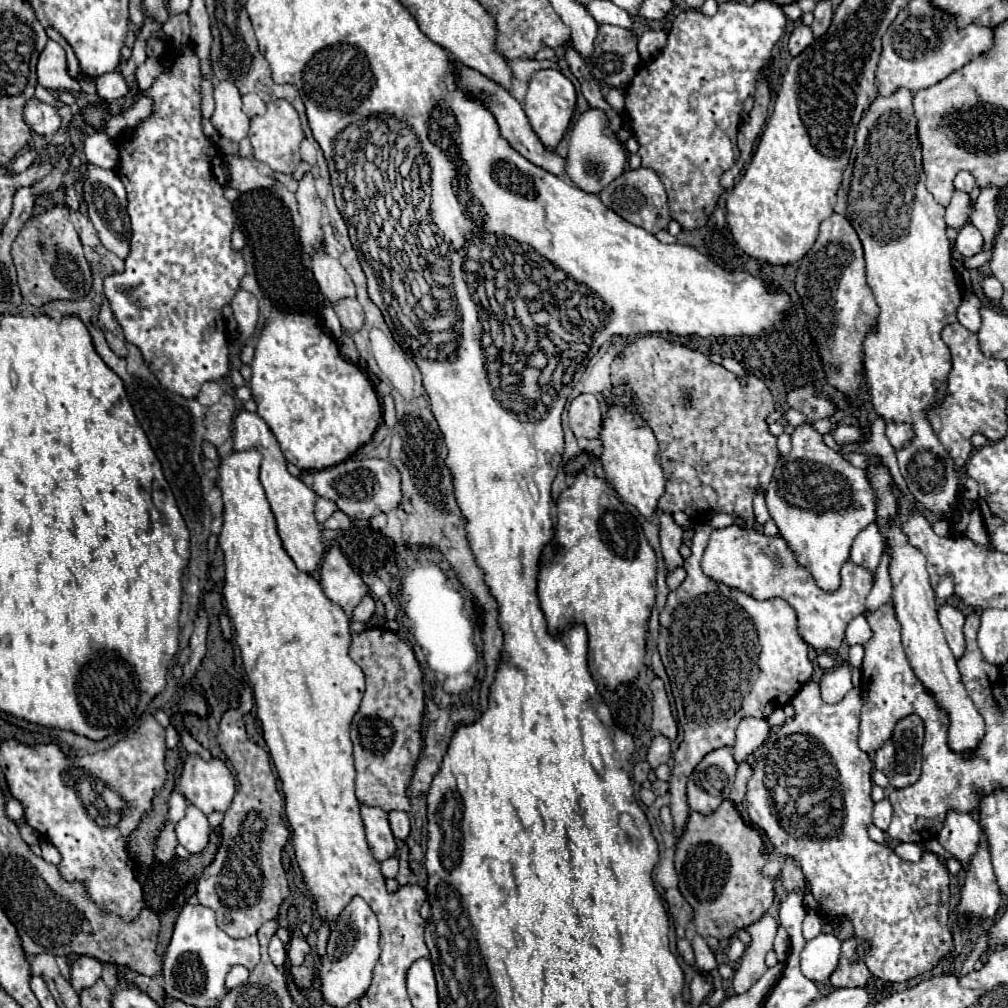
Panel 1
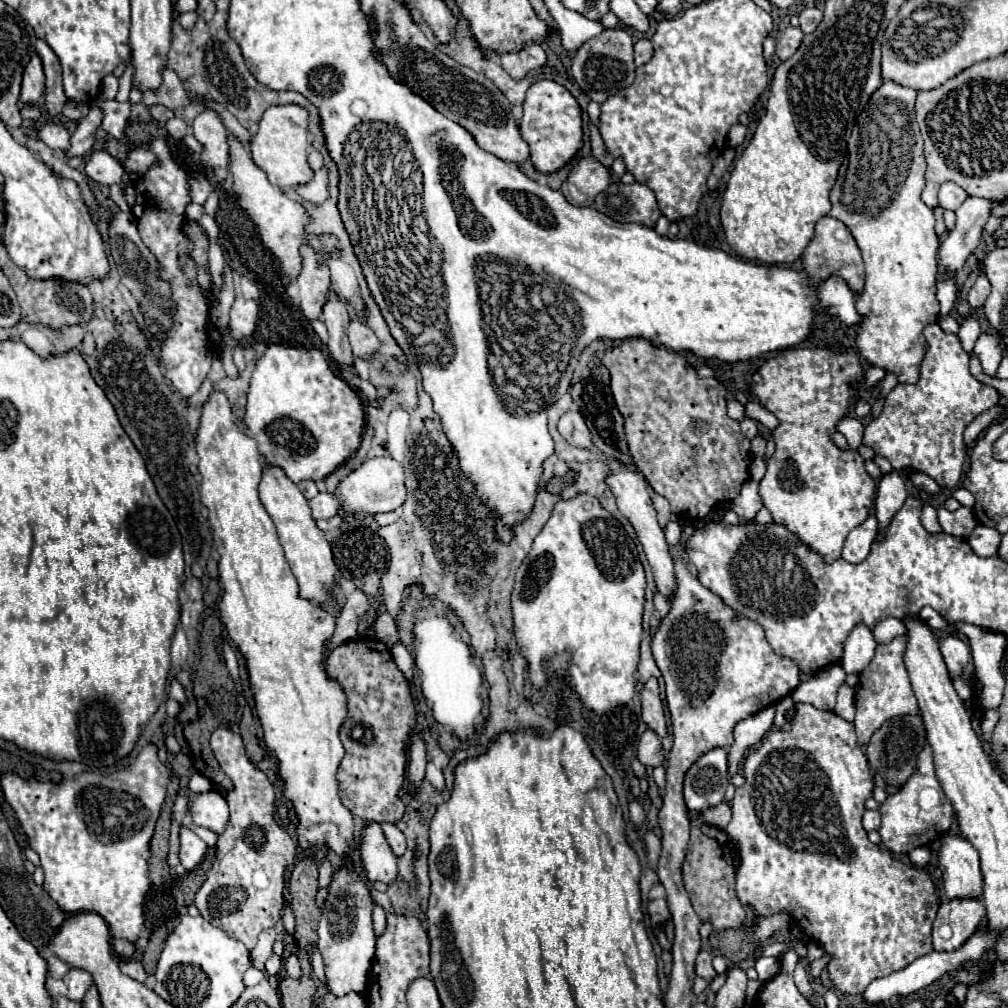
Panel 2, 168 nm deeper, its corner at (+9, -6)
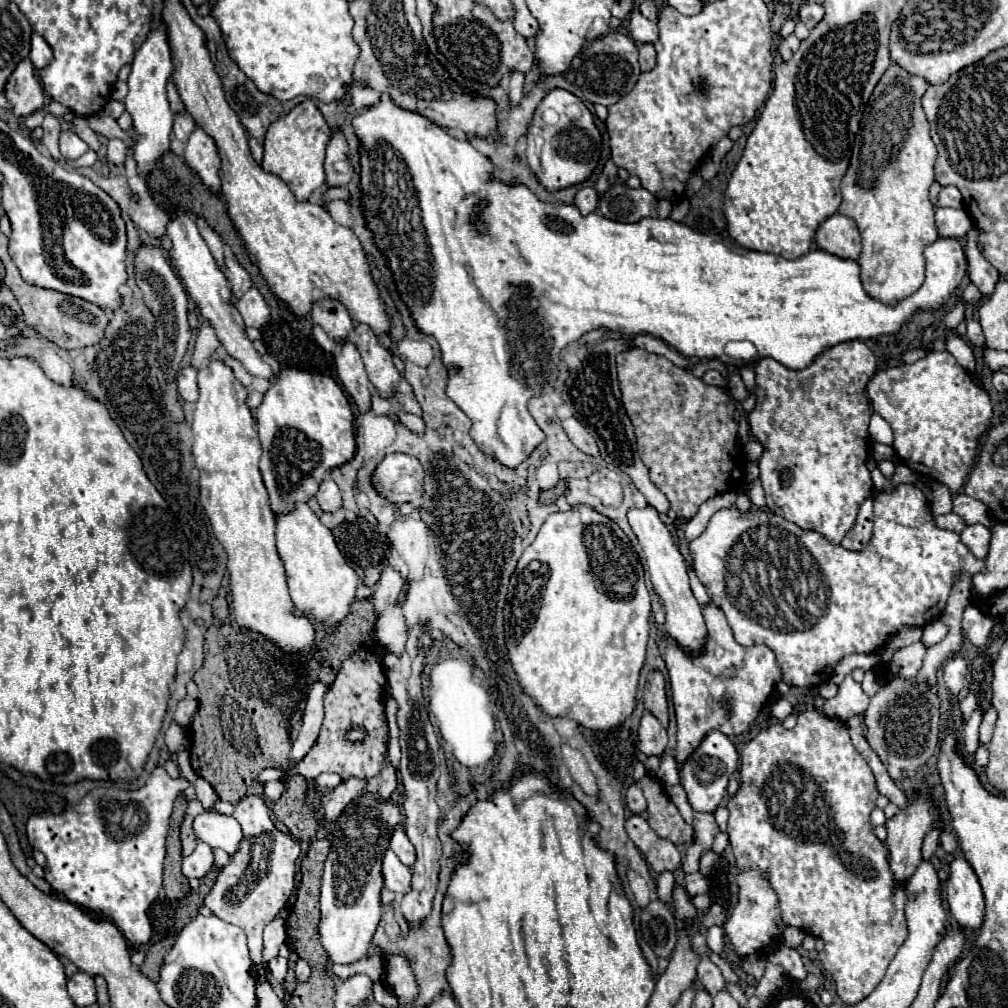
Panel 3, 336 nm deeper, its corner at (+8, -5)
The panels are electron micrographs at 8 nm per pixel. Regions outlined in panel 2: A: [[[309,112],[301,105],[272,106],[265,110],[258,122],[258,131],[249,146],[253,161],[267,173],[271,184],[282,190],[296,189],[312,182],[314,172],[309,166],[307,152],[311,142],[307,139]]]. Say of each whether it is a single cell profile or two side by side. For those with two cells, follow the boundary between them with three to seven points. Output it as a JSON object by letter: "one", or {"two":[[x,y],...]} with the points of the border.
{"A":"one"}

